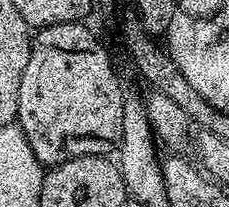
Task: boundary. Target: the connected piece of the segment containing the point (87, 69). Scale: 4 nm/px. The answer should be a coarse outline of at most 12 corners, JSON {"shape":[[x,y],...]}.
{"shape":[[87,23],[41,28],[16,120],[34,158],[103,156],[126,93]]}

